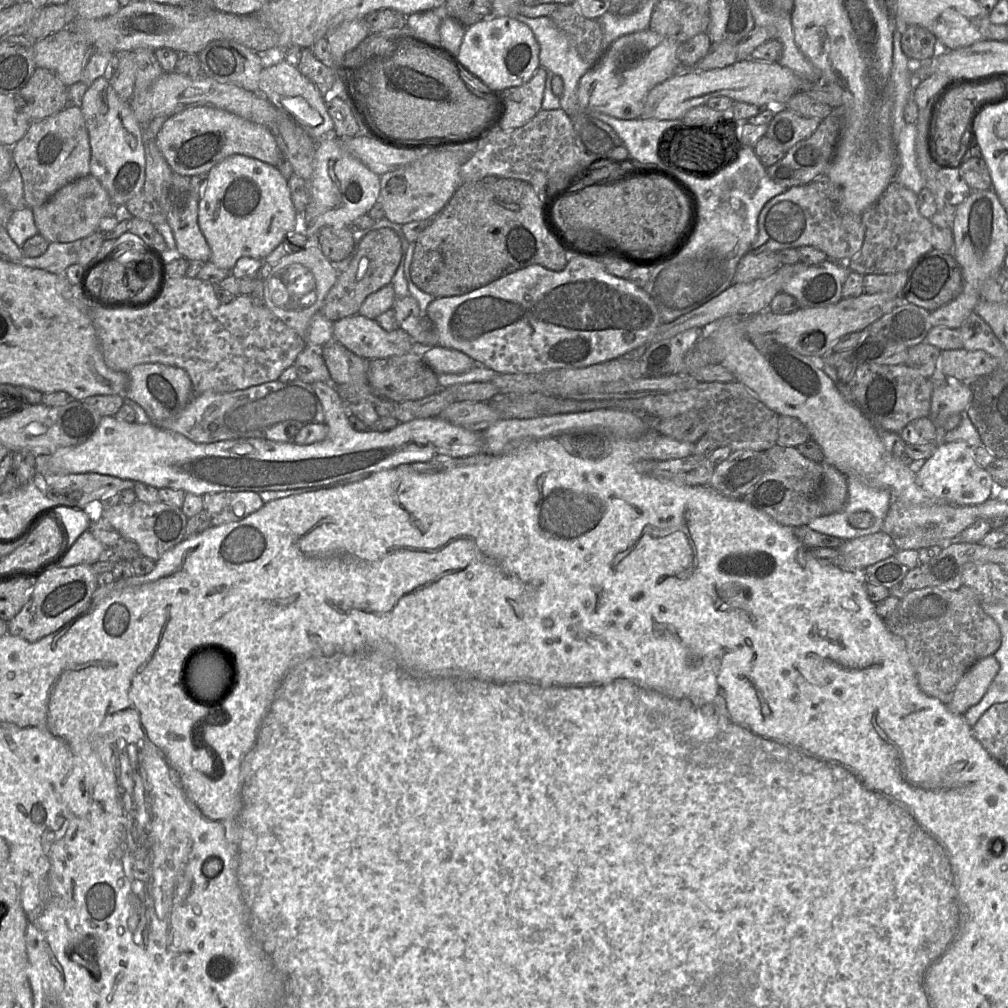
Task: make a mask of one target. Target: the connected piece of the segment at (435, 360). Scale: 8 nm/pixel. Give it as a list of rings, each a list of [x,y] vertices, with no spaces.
[[[432,346],[421,351],[427,366],[435,373],[459,374],[472,369],[477,363],[465,353],[440,346]]]

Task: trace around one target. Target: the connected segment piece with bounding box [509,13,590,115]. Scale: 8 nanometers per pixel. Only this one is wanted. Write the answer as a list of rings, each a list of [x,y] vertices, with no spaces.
[[[510,13],[509,17],[515,18],[518,21],[526,24],[533,32],[540,48],[540,67],[543,67],[547,71],[551,71],[562,78],[564,84],[564,92],[560,97],[560,108],[567,115],[578,114],[585,110],[586,108],[584,108],[578,102],[577,88],[580,79],[590,69],[590,66],[581,59],[567,34],[560,30],[553,23],[549,16],[529,18],[521,14]]]

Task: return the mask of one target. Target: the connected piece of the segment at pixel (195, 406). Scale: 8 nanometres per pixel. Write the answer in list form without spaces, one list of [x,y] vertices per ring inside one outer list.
[[[296,379],[292,382],[284,383],[275,380],[227,393],[206,391],[193,396],[186,408],[177,417],[176,422],[163,420],[152,424],[168,431],[182,434],[195,443],[208,444],[241,438],[262,438],[275,442],[292,442],[293,440],[286,434],[287,426],[294,426],[299,430],[305,425],[314,423],[324,423],[324,412],[321,402],[310,384]]]

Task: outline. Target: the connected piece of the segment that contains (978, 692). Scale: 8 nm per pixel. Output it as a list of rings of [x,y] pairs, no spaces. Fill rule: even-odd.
[[[994,655],[972,665],[957,683],[952,700],[947,704],[951,712],[964,715],[982,699],[998,674],[1000,665]]]

